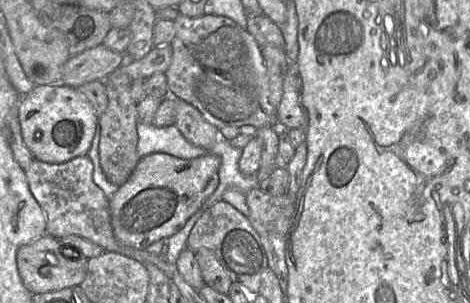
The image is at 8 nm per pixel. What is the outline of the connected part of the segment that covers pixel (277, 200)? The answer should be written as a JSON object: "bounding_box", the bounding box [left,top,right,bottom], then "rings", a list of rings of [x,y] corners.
{"bounding_box":[245,187,295,235],"rings":[[[259,187],[251,189],[245,196],[250,210],[248,220],[259,235],[287,234],[295,215],[295,198],[287,192],[272,196]]]}

